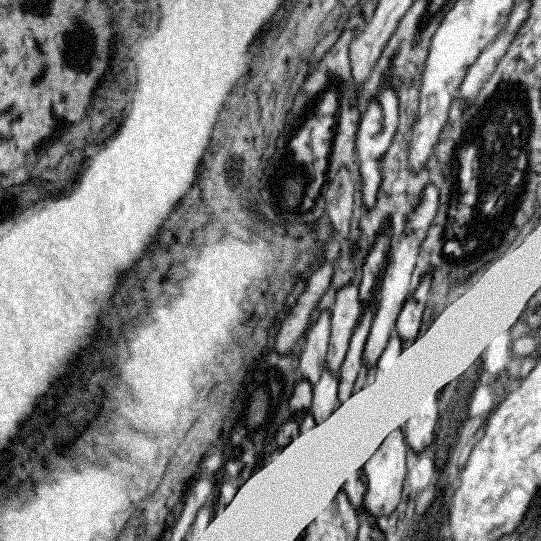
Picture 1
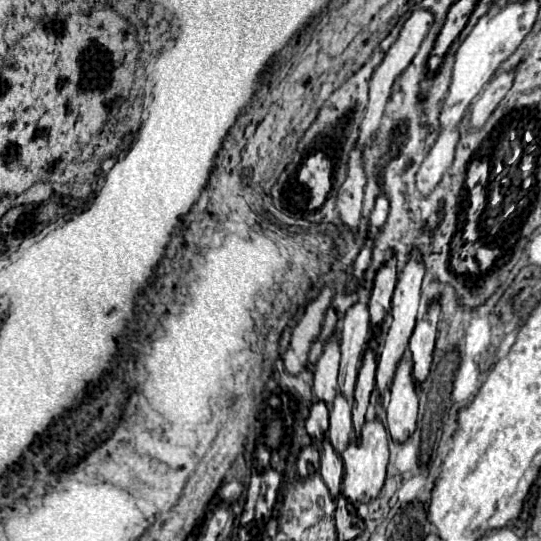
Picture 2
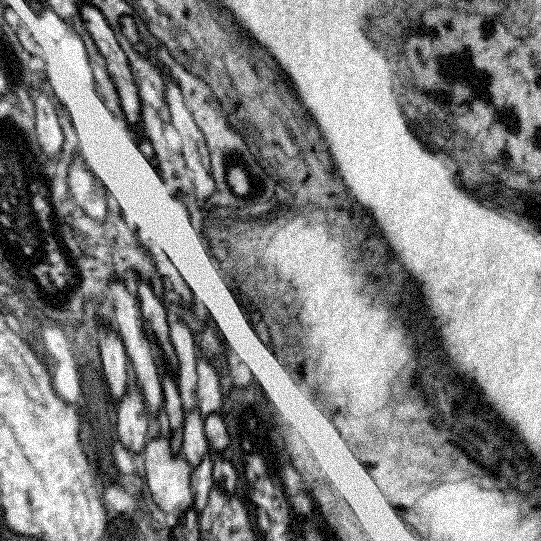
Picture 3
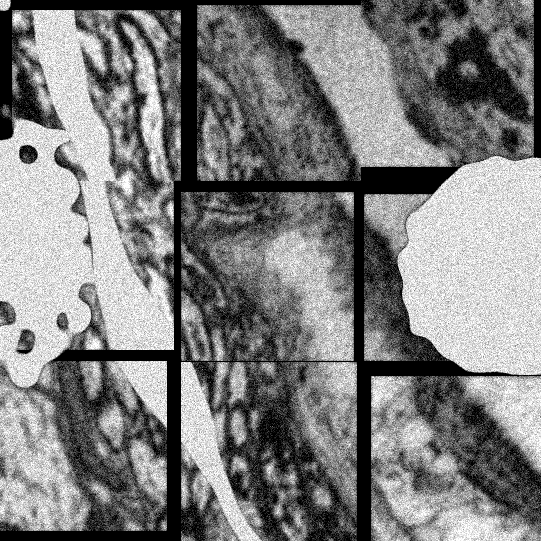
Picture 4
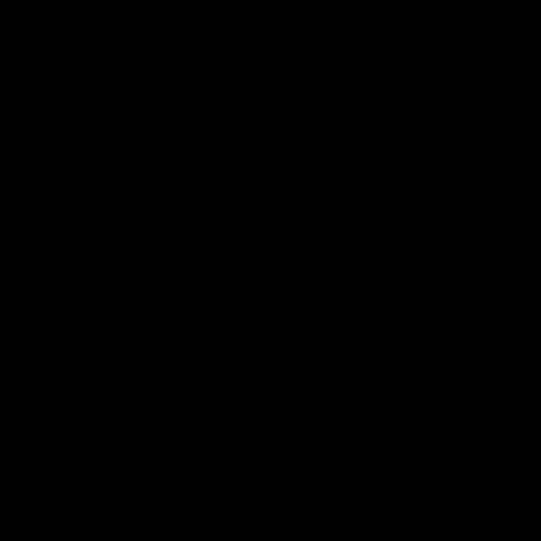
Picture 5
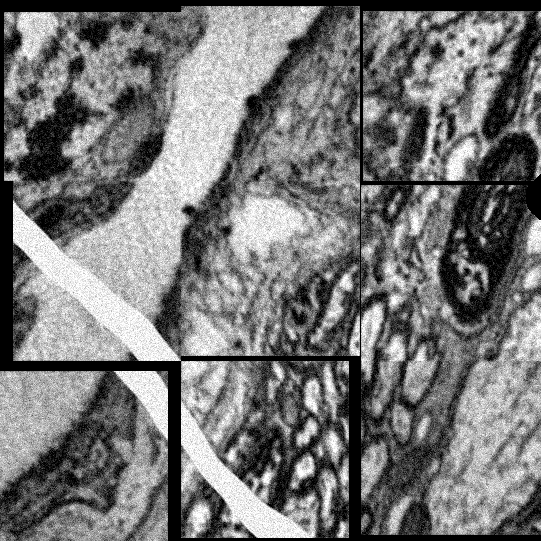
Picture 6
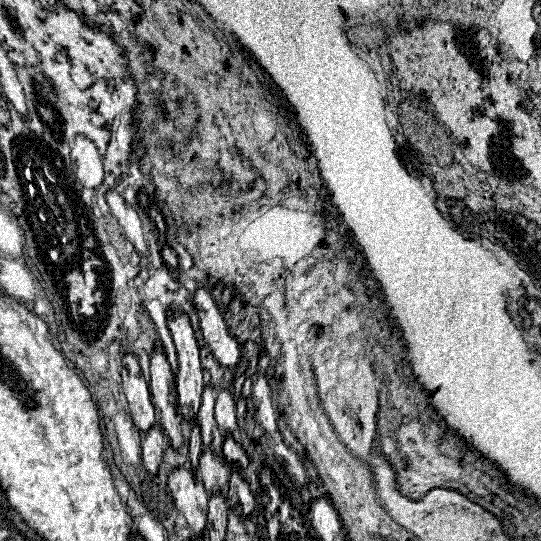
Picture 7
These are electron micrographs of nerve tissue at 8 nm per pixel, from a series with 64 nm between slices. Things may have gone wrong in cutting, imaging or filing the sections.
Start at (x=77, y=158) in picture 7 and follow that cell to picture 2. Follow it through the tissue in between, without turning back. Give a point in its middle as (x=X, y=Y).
(x=481, y=110)

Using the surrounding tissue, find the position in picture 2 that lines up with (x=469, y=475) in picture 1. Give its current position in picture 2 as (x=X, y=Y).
(x=458, y=465)

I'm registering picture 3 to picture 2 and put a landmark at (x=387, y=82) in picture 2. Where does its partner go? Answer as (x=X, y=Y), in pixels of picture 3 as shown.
(x=159, y=78)

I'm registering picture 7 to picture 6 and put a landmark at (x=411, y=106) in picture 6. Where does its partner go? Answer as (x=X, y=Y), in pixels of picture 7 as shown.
(x=136, y=101)

